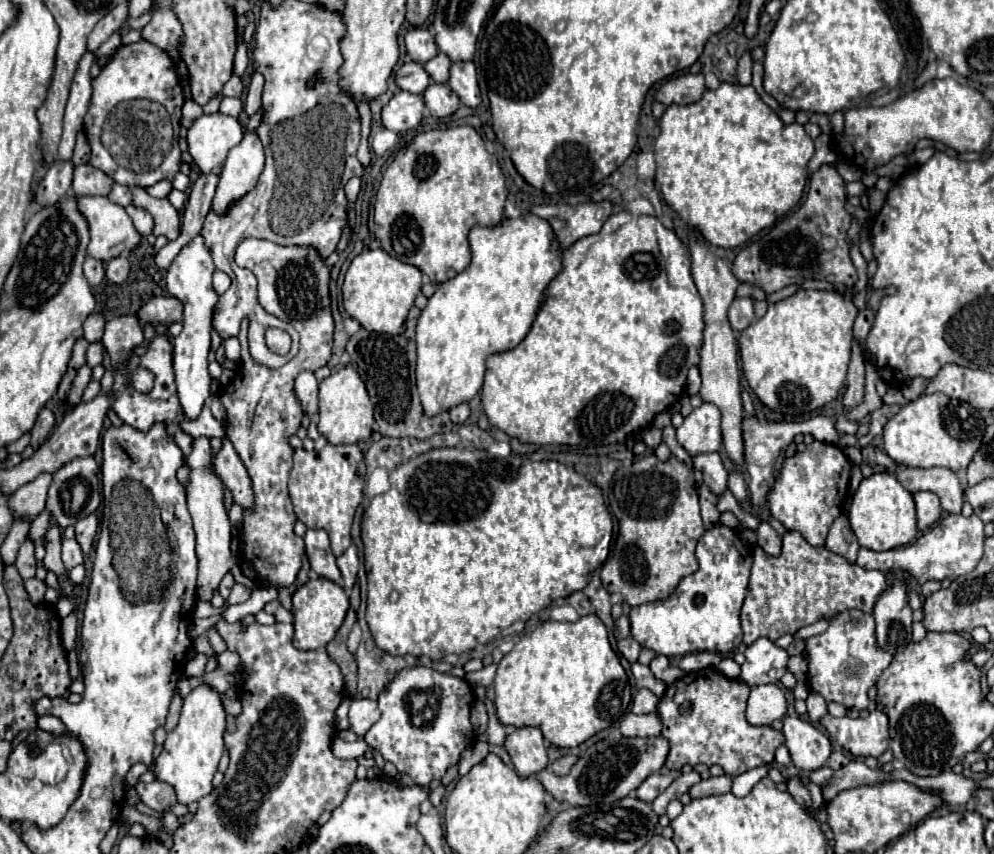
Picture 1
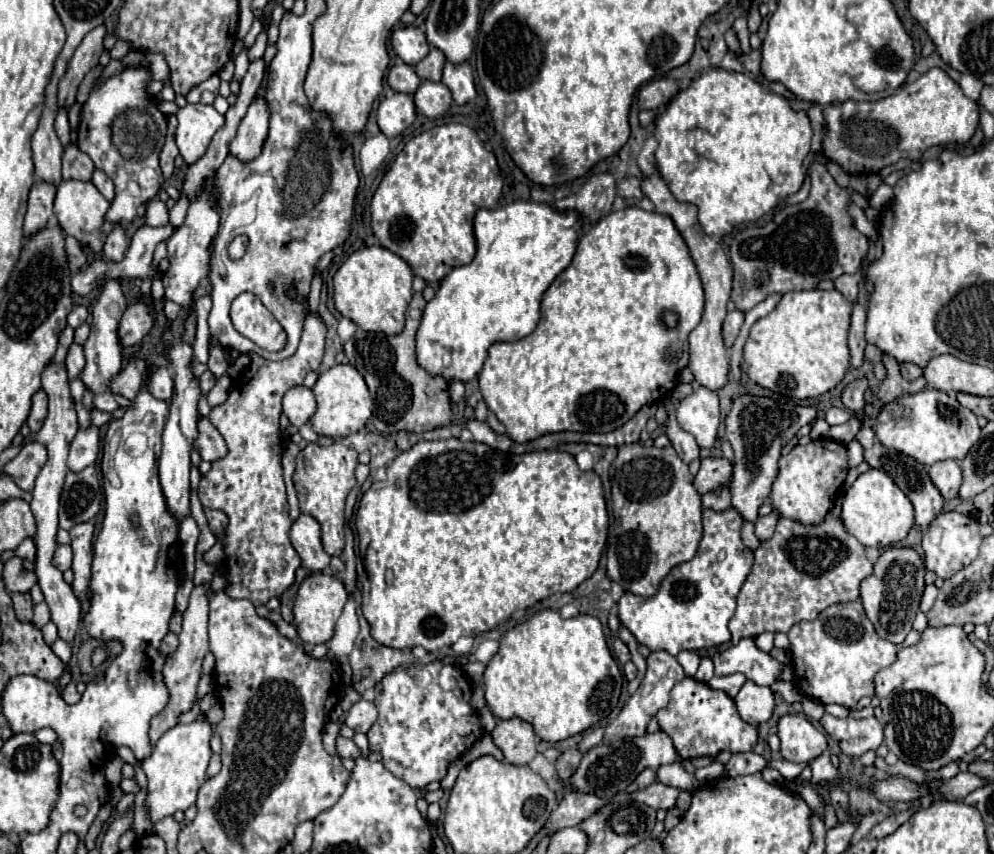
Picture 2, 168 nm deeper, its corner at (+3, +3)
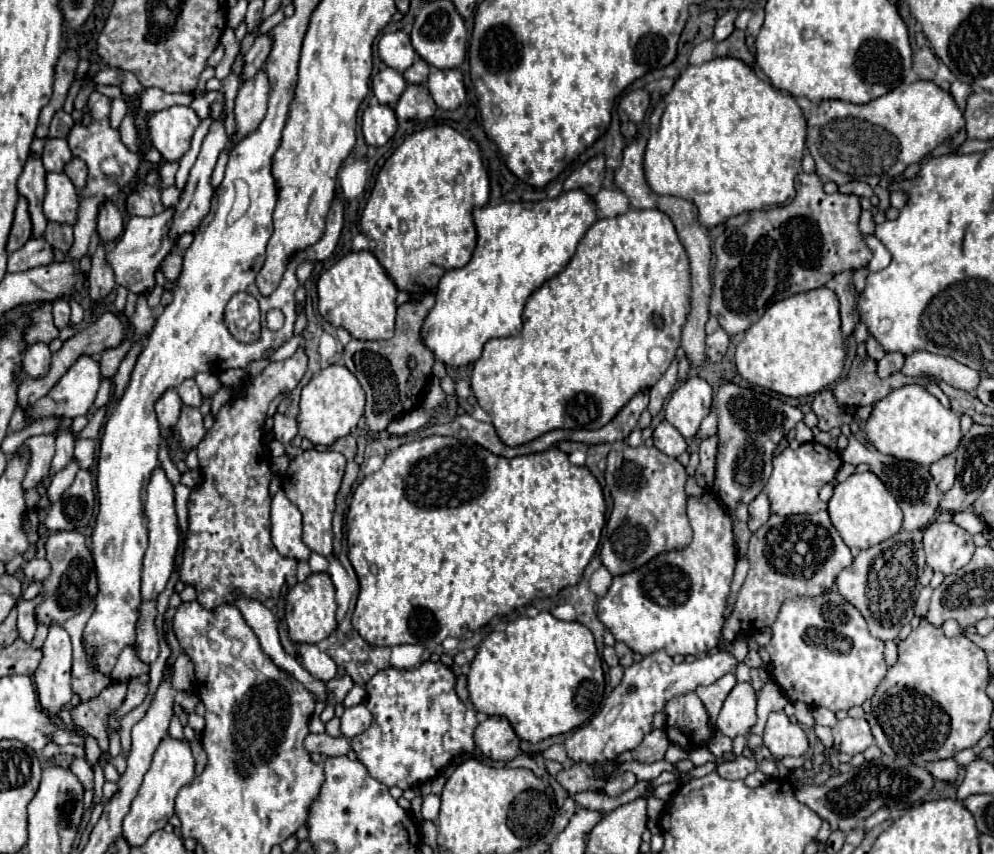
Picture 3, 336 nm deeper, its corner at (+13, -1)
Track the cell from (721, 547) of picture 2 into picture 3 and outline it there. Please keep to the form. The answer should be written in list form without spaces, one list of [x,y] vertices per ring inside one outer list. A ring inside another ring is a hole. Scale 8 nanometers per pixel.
[[[705,491],[699,499],[687,499],[687,515],[693,527],[693,541],[681,551],[661,553],[645,567],[621,577],[613,577],[609,593],[599,601],[597,615],[601,623],[639,655],[651,655],[659,649],[667,655],[699,655],[719,645],[721,627],[725,623],[725,609],[731,591],[731,579],[737,563],[737,547],[733,539],[733,525],[727,511],[721,507],[713,491]]]

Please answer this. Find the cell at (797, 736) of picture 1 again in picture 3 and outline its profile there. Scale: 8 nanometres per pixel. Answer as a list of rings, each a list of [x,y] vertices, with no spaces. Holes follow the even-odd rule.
[[[773,711],[769,715],[763,733],[763,741],[773,757],[803,757],[809,751],[807,733],[801,725],[791,723],[783,711]]]

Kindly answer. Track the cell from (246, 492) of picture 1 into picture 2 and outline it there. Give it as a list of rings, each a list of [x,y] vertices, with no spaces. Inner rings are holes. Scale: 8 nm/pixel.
[[[199,417],[197,423],[197,437],[193,441],[193,449],[199,451],[201,459],[205,461],[215,461],[227,455],[227,445],[223,441],[223,437],[219,435],[219,431],[211,425],[211,421],[207,417]]]

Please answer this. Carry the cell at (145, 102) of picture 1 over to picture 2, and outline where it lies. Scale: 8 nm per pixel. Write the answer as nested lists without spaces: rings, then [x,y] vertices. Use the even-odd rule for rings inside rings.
[[[125,69],[119,75],[107,79],[99,89],[93,89],[81,111],[77,145],[93,159],[95,167],[105,171],[115,183],[113,207],[109,207],[105,215],[105,221],[109,223],[123,219],[131,221],[137,215],[137,207],[153,199],[163,183],[159,169],[159,153],[165,141],[167,127],[159,123],[167,123],[167,119],[149,101],[145,93],[145,81],[151,81],[149,69]],[[111,129],[113,129],[113,141],[111,141]],[[117,161],[123,161],[123,167],[117,167]],[[143,171],[153,171],[155,177],[143,179]]]

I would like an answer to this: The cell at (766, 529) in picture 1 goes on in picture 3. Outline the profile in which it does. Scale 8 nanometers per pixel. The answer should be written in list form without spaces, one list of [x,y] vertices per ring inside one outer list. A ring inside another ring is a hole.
[[[759,493],[753,503],[749,503],[749,529],[751,531],[757,531],[771,515],[771,509],[769,509],[769,501],[767,501],[767,495],[765,493]]]

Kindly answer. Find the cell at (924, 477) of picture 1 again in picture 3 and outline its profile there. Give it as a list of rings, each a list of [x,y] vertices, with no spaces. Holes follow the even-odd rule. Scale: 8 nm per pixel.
[[[947,455],[943,459],[939,459],[937,463],[931,465],[931,477],[933,481],[937,483],[939,491],[941,493],[947,493],[953,483],[955,483],[955,477],[957,477],[957,471],[955,471],[955,457],[953,455]]]

